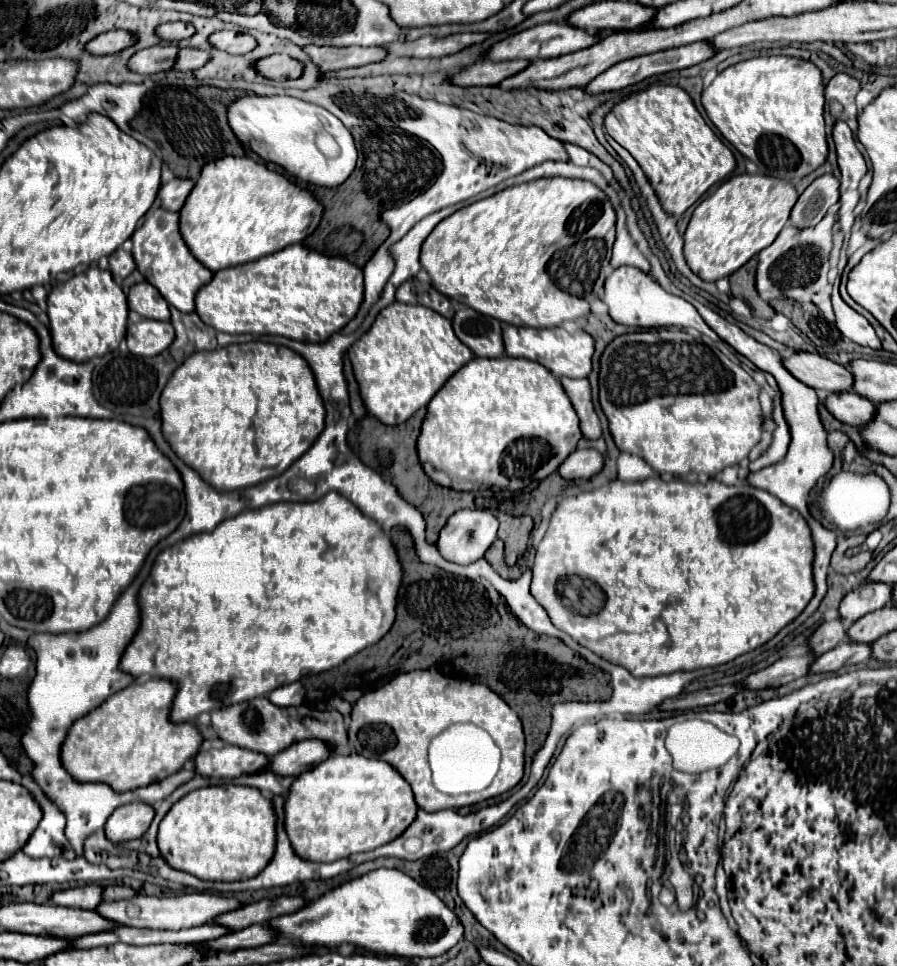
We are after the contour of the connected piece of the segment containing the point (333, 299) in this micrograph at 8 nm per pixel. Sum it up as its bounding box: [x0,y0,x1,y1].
[196,244,364,342]

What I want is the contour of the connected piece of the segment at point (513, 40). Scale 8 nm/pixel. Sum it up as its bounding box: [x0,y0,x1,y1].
[488,24,602,62]

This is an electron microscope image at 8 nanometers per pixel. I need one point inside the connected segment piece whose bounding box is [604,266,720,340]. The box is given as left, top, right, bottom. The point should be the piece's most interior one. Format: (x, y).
(634, 299)

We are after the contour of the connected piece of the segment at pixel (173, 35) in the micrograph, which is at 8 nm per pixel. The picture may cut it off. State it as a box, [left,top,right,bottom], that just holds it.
[158,22,194,42]

